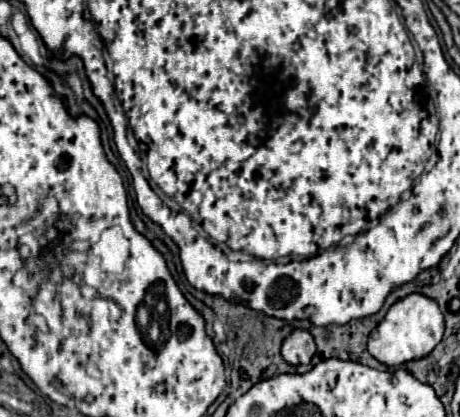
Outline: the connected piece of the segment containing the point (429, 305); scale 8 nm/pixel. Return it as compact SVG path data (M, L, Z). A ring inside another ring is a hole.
M409 294L407 298L395 302L383 322L371 332L369 354L385 366L401 366L409 360L421 360L429 356L431 350L441 342L443 330L443 314L437 302L421 294Z

